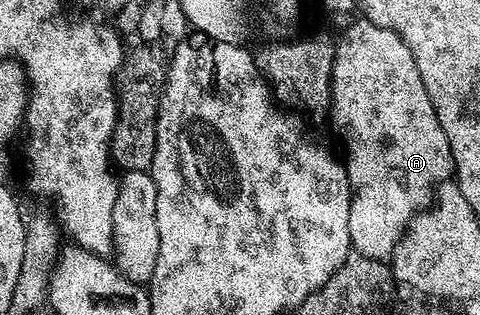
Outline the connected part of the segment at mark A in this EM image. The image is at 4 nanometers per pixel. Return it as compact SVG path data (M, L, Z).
M357 18L357 23L352 23L344 31L340 43L335 44L335 51L331 58L332 80L331 80L331 106L330 119L340 130L340 135L344 138L344 147L348 150L346 166L348 168L348 184L352 190L352 200L350 201L350 241L352 251L357 255L365 255L371 259L387 260L392 251L396 248L396 243L404 236L408 230L408 224L416 218L417 214L433 202L434 192L441 183L449 182L453 178L454 168L452 165L452 154L450 153L450 141L448 134L442 129L438 117L434 113L434 105L430 101L430 93L426 93L426 85L422 85L422 73L418 73L418 65L410 53L410 49L390 29L382 29L382 25L374 25L369 19Z

